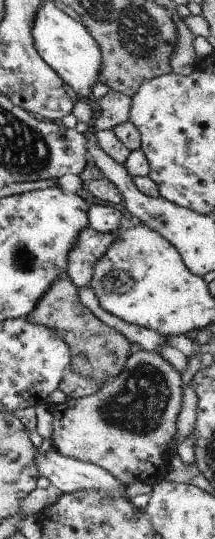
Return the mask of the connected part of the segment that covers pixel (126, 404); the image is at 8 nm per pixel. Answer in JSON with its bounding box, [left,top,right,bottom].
[48,351,182,487]

